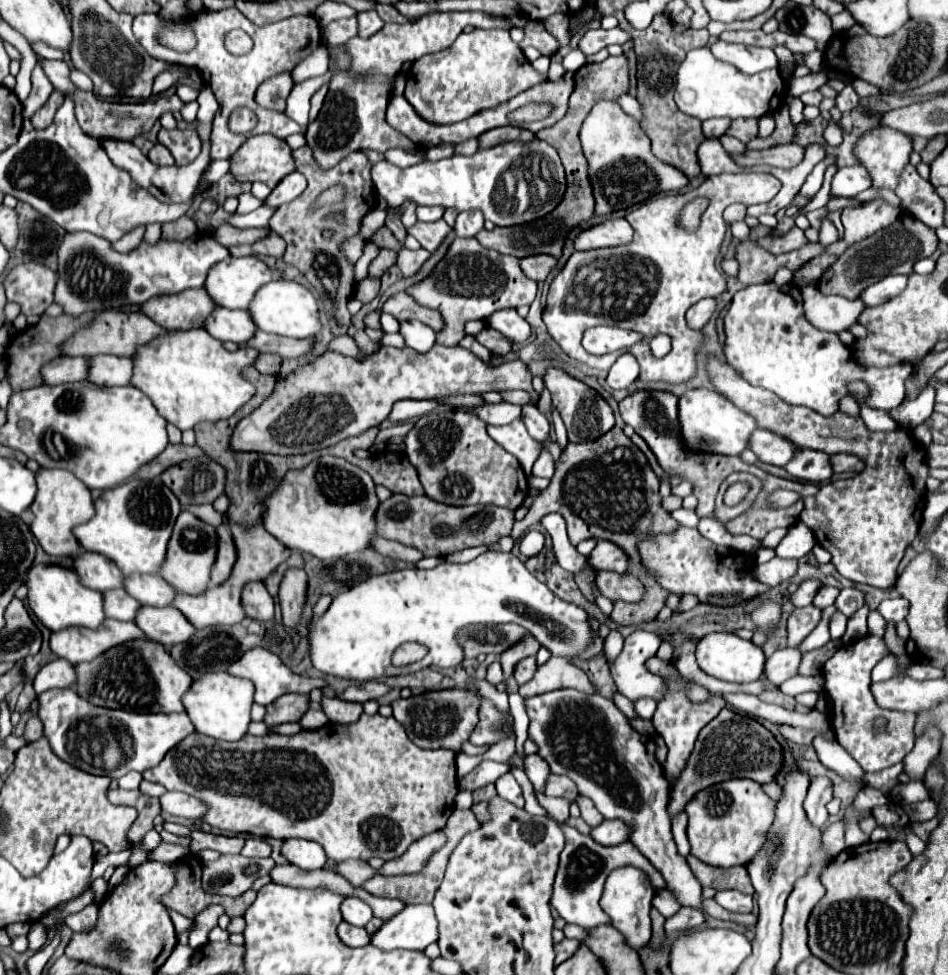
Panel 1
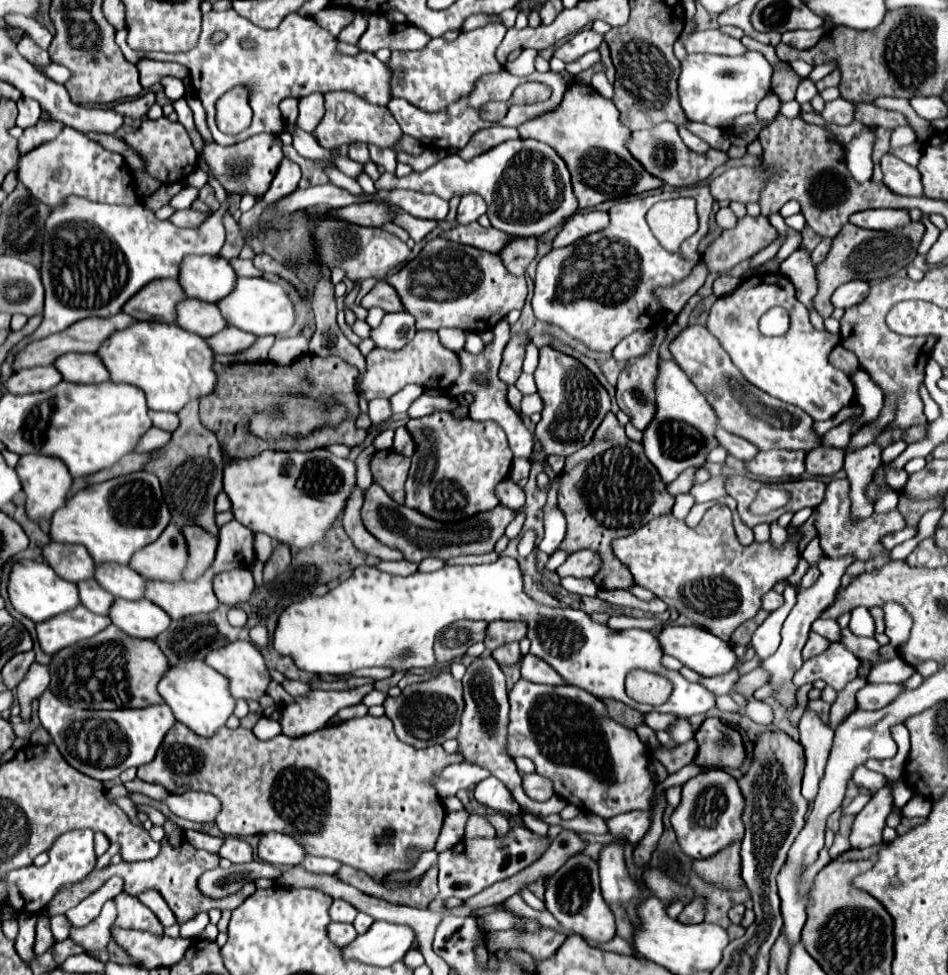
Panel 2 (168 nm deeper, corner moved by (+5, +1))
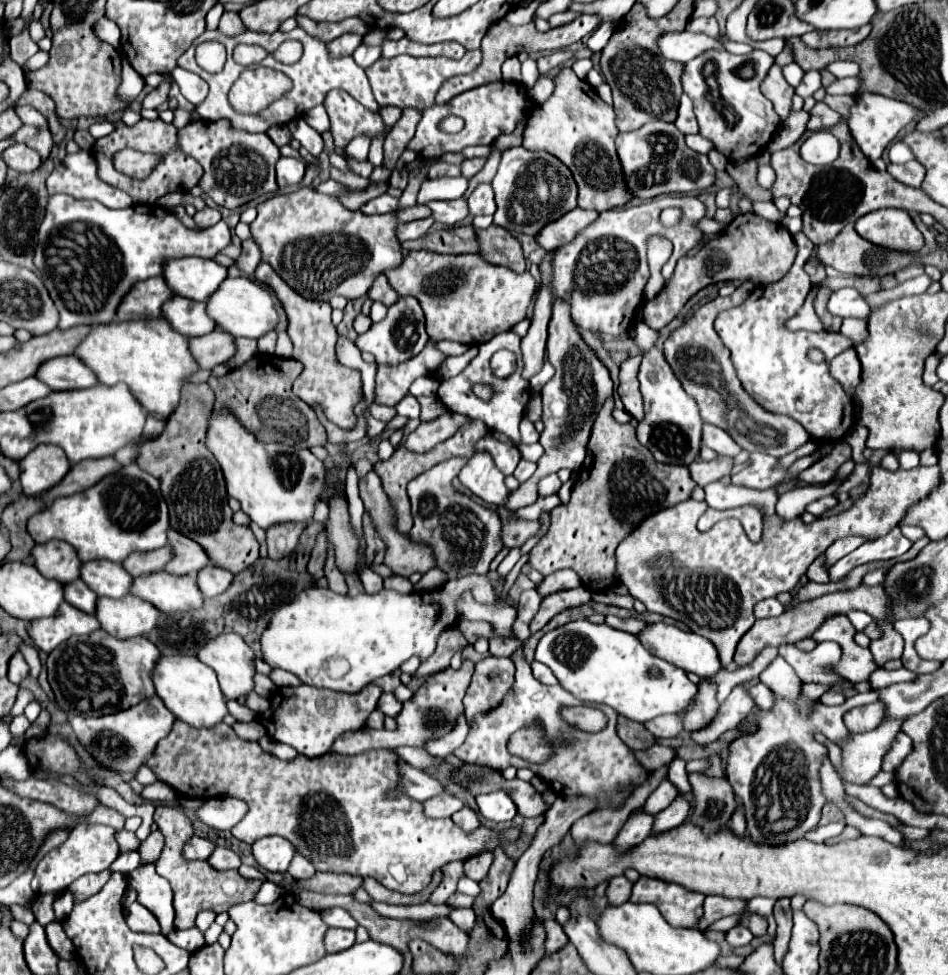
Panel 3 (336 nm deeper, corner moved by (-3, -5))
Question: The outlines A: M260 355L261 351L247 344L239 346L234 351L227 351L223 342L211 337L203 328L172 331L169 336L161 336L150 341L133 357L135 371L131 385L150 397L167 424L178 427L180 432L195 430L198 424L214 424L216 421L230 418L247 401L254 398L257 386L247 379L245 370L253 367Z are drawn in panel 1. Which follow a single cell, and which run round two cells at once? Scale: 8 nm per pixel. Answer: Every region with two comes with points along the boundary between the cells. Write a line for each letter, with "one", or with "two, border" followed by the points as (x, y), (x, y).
A: one

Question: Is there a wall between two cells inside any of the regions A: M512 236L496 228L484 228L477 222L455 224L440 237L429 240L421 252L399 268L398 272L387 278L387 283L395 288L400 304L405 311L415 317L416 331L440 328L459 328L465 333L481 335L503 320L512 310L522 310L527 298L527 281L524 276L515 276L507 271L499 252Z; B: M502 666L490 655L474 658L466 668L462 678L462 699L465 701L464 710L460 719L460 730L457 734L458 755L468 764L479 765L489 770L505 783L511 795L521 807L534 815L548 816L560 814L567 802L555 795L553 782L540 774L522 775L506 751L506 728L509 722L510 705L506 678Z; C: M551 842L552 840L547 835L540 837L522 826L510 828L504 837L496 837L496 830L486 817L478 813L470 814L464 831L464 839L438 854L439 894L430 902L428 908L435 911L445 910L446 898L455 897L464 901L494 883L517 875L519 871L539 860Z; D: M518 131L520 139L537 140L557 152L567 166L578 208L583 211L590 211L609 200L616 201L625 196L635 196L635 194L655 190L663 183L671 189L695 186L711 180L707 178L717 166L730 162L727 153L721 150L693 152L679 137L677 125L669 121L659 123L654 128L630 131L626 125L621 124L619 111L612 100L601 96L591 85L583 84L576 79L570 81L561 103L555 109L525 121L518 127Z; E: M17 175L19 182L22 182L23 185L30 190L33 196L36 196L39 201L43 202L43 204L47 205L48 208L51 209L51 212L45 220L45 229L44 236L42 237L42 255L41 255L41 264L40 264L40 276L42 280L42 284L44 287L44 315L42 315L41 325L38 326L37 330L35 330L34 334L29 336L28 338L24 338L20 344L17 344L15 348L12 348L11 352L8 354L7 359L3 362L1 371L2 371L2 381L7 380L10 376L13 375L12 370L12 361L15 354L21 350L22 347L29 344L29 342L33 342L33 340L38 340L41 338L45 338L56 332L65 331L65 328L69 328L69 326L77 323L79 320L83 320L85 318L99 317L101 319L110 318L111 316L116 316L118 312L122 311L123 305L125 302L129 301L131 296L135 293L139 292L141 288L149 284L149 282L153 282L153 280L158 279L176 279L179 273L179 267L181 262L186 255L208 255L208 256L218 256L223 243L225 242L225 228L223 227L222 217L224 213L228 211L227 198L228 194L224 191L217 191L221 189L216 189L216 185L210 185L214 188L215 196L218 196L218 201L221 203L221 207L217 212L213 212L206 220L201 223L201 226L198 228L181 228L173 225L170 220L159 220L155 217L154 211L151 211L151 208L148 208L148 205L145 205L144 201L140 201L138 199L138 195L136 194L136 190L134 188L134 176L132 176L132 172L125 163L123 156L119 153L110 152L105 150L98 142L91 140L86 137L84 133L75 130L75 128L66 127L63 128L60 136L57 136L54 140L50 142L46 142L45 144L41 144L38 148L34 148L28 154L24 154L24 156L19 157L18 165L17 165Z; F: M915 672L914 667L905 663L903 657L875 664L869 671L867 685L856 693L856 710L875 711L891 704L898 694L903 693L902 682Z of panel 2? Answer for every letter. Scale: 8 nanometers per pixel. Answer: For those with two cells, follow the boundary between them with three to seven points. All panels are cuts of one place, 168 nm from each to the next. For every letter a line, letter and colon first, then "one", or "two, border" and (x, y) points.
A: two, border (439, 237), (469, 245), (498, 253)
B: two, border (522, 775), (520, 785), (531, 799), (543, 802), (554, 795)
C: two, border (495, 837), (479, 837), (464, 838)
D: two, border (630, 131), (629, 137), (625, 142), (626, 148), (650, 175), (654, 175), (662, 183)
E: two, border (138, 199), (131, 204), (116, 204), (93, 201), (72, 194), (67, 195), (51, 209)
F: two, border (867, 683), (884, 682), (901, 683)

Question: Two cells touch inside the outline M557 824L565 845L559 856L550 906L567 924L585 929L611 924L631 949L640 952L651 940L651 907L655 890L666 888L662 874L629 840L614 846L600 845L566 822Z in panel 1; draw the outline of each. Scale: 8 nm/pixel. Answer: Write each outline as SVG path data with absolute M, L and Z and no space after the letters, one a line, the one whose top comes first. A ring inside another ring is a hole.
M557 822L557 824L565 838L565 845L559 856L550 906L558 912L557 915L567 924L573 924L585 929L597 927L600 924L610 924L610 918L604 913L599 901L610 872L618 867L625 866L625 864L633 864L637 869L644 871L655 890L666 888L662 874L638 851L631 841L626 840L614 846L600 845L589 835L582 834L576 827L567 825L566 822Z
M625 864L610 872L604 885L600 906L610 918L610 924L623 935L626 944L640 952L651 940L651 907L655 889L644 871L633 864Z

